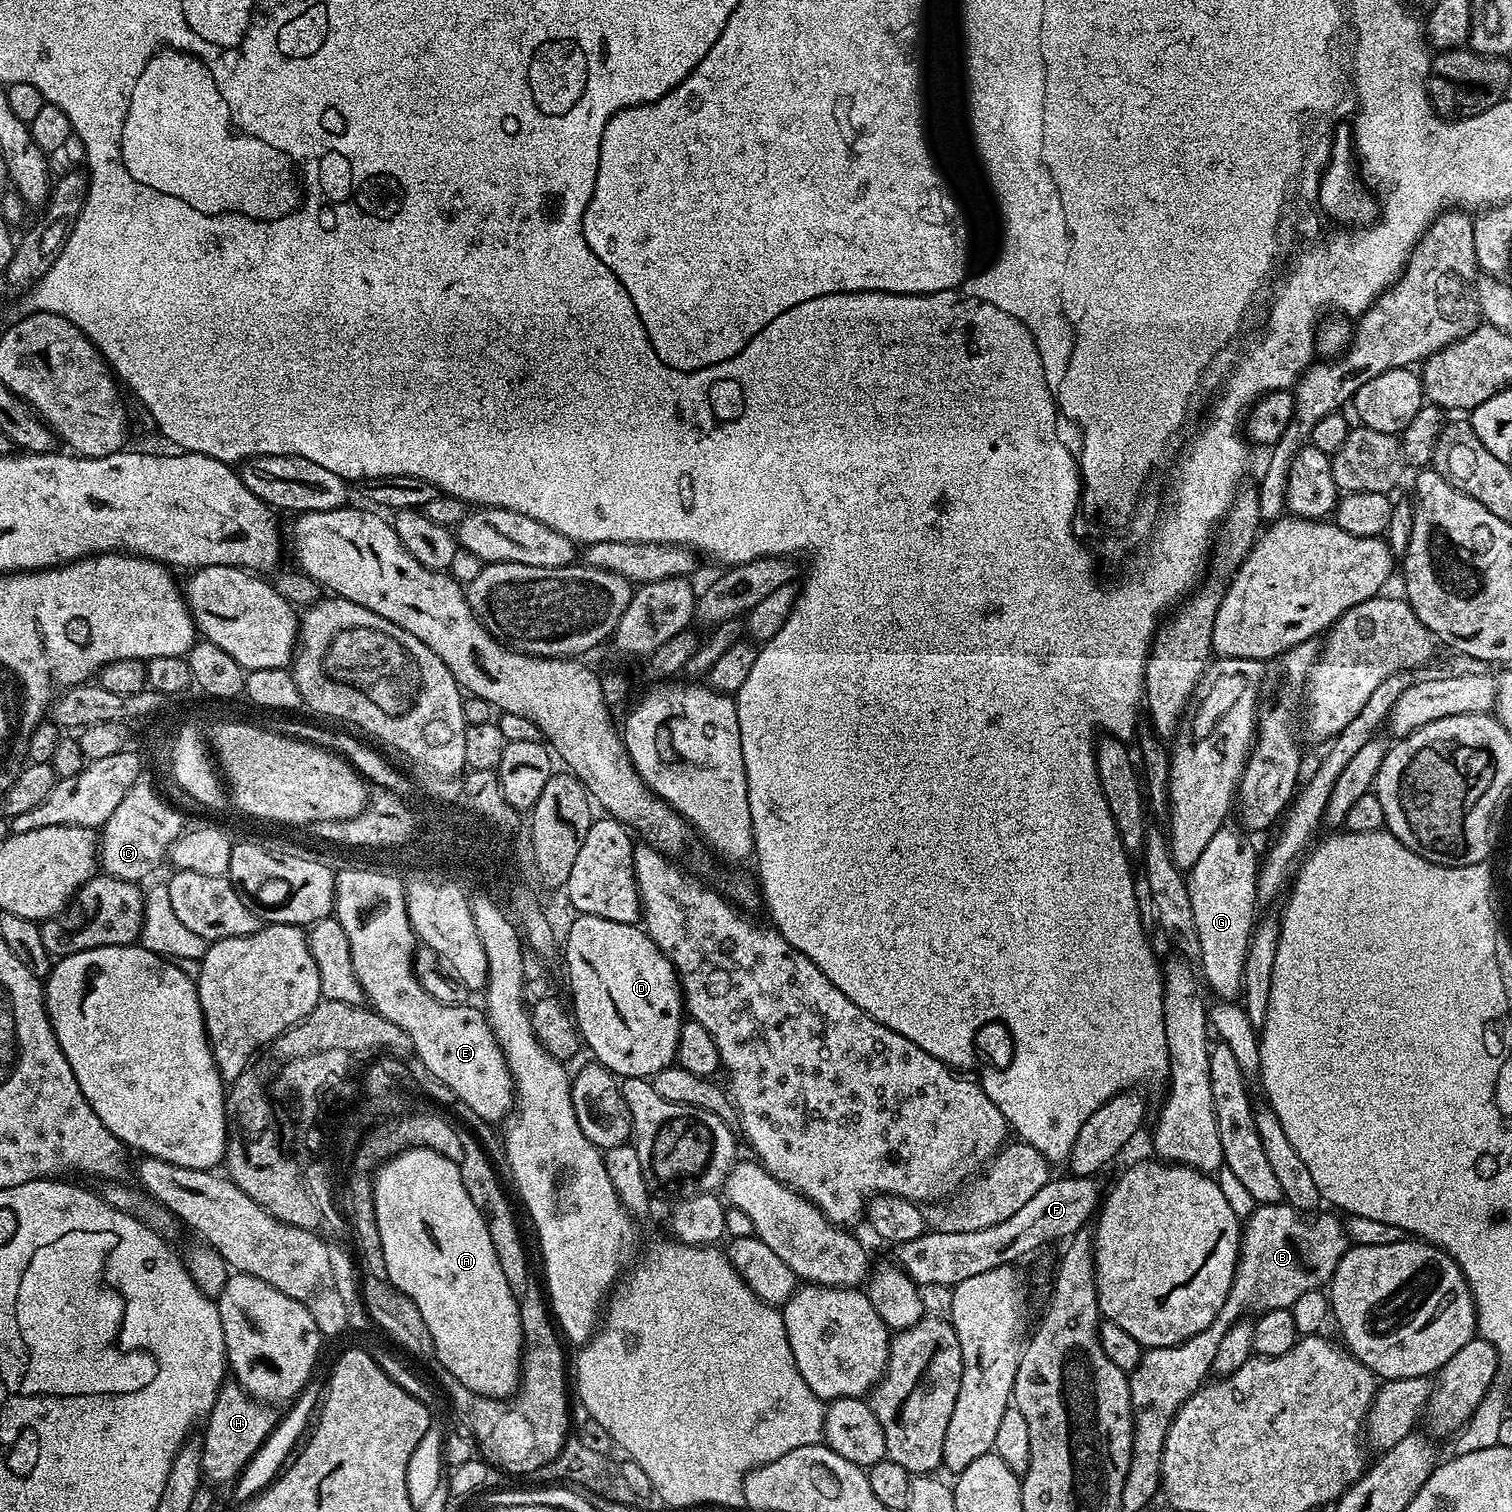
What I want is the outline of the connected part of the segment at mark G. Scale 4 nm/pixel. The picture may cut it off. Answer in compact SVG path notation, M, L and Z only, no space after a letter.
M1231 826L1220 828L1218 834L1214 834L1214 838L1210 838L1206 850L1202 850L1198 862L1194 862L1194 866L1186 876L1196 927L1200 974L1207 989L1209 986L1217 999L1227 1001L1235 1001L1243 991L1245 956L1248 953L1252 929L1258 920L1258 915L1256 916L1258 856L1256 860L1256 848L1247 840L1249 837L1239 827L1236 828L1231 828Z

